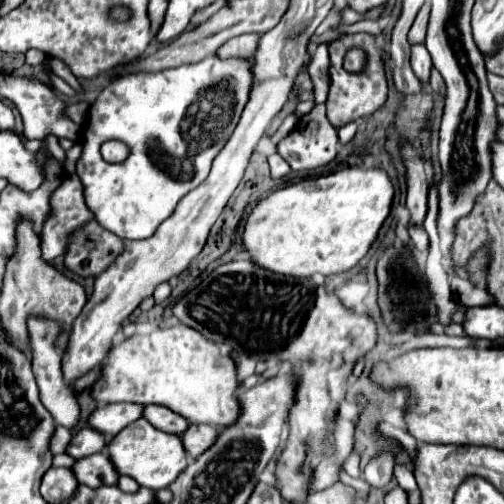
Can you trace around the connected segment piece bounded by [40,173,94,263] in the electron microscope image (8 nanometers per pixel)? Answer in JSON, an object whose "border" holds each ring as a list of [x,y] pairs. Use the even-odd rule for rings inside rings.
{"border":[[[66,175],[60,187],[56,187],[56,191],[52,193],[52,215],[48,215],[44,231],[40,231],[42,259],[50,263],[52,259],[64,255],[68,235],[90,219],[94,217],[86,209],[78,175]]]}

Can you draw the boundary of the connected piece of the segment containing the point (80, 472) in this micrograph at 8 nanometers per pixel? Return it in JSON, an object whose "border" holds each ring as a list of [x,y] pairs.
{"border":[[[104,451],[78,459],[72,465],[72,473],[76,475],[78,483],[84,483],[88,487],[116,485],[116,481],[118,481],[118,473],[112,467],[112,463]]]}

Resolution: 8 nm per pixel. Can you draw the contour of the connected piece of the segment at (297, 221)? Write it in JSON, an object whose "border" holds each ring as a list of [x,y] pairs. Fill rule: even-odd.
{"border":[[[342,167],[328,175],[288,185],[260,199],[246,219],[242,233],[242,247],[258,267],[264,267],[266,271],[276,271],[278,275],[312,277],[320,273],[328,277],[344,273],[352,269],[368,253],[384,219],[390,213],[392,197],[394,197],[394,187],[384,171]]]}

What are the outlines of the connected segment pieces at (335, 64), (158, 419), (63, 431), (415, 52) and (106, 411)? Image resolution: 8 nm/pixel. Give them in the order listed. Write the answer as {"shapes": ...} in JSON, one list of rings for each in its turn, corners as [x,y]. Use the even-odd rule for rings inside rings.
{"shapes":[[[[369,33],[346,34],[331,43],[329,47],[329,93],[326,100],[326,113],[332,125],[339,129],[349,122],[372,115],[388,97],[388,85],[384,70],[384,52],[378,48],[376,38]],[[350,47],[362,47],[368,57],[364,75],[350,75],[342,69],[344,55]]],[[[146,405],[144,419],[148,419],[148,423],[152,423],[156,429],[176,433],[176,435],[184,433],[188,427],[188,421],[182,415],[170,411],[168,407],[160,407],[160,405]]],[[[56,425],[54,435],[52,435],[52,439],[50,439],[50,451],[52,451],[52,453],[64,453],[64,447],[70,443],[70,439],[72,439],[70,431],[68,431],[66,427]]],[[[424,43],[412,45],[412,69],[420,77],[420,81],[424,85],[428,85],[428,77],[430,77],[430,71],[432,71],[432,59],[430,59]]],[[[116,403],[116,405],[98,405],[90,417],[88,425],[104,433],[104,437],[114,437],[120,433],[128,423],[134,423],[142,417],[142,405],[136,403]]]]}

